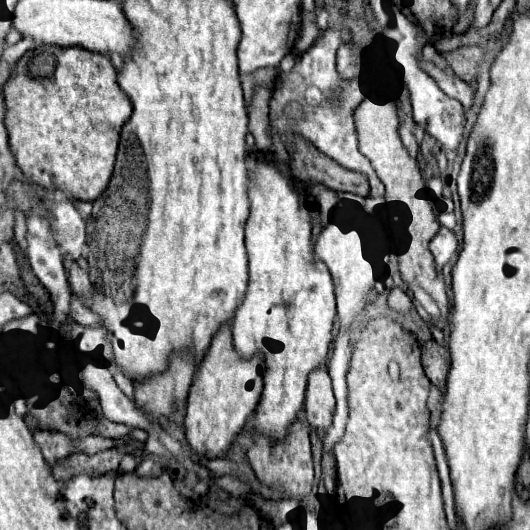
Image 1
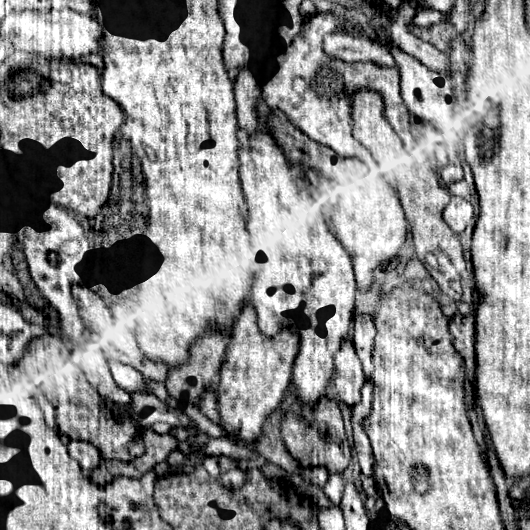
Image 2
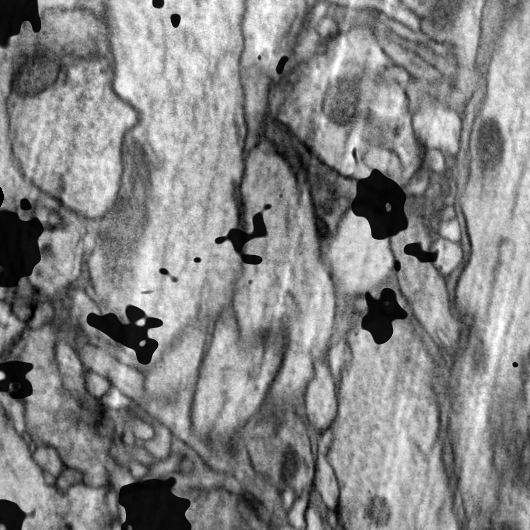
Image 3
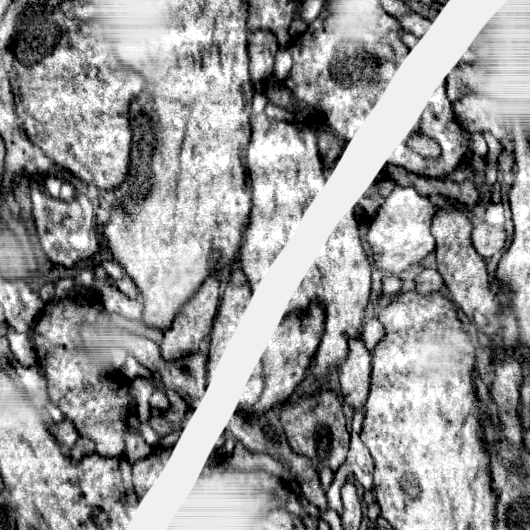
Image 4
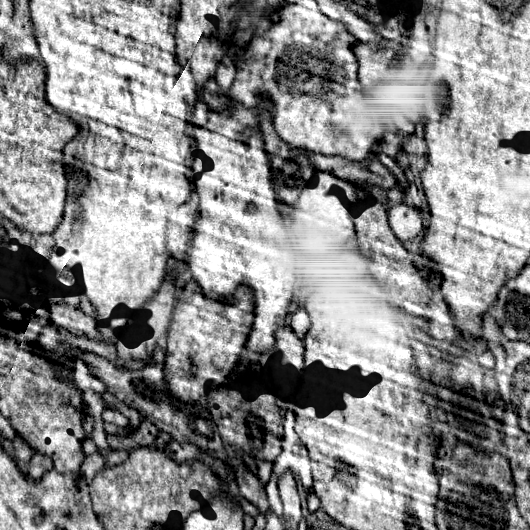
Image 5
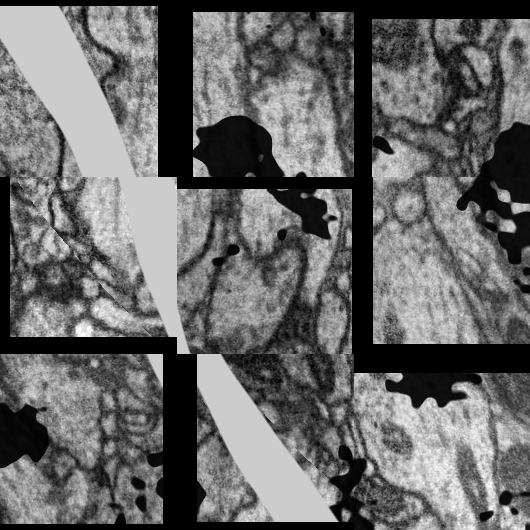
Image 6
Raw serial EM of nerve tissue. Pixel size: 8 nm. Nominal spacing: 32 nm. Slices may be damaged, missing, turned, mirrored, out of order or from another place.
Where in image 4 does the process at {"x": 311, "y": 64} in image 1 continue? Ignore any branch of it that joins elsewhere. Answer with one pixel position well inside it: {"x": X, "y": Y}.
{"x": 350, "y": 66}

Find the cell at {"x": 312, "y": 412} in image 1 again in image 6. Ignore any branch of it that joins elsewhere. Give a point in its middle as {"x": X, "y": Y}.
{"x": 332, "y": 321}

